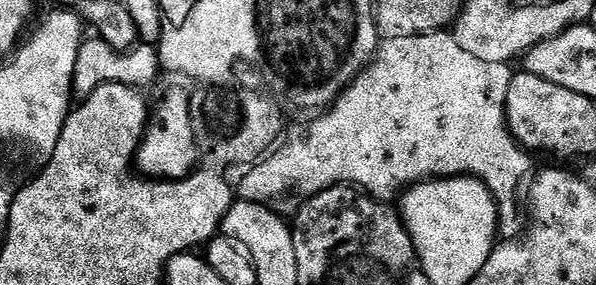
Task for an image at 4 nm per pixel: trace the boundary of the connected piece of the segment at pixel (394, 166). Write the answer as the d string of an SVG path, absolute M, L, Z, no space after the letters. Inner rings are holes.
M441 31L439 33L427 33L426 35L418 35L417 37L403 37L402 39L387 39L383 42L383 44L381 44L380 48L377 49L376 56L372 58L372 62L369 63L368 68L362 70L362 72L360 72L358 76L356 76L356 80L353 81L352 84L349 85L343 93L341 93L339 99L336 100L334 104L327 106L327 108L325 108L323 112L321 112L319 115L313 116L316 117L313 119L313 121L308 121L305 123L305 125L298 126L297 129L290 130L291 128L289 128L287 130L287 133L289 133L288 138L286 138L287 133L286 136L283 138L283 141L285 140L284 146L282 146L280 150L278 150L279 148L277 148L275 152L273 152L271 155L268 155L273 155L273 157L265 156L263 158L263 160L265 159L265 161L262 162L261 165L257 167L257 169L250 170L249 173L241 179L240 189L238 185L239 196L246 201L262 201L265 203L276 203L276 200L278 200L279 197L284 197L287 195L287 193L301 193L301 198L307 199L315 195L315 193L320 193L322 190L329 189L330 187L334 187L335 185L351 185L355 188L363 189L364 192L369 193L372 197L377 197L379 201L391 202L393 200L392 197L397 196L396 198L399 198L401 194L405 192L405 190L407 190L411 186L420 184L421 181L431 181L437 177L462 177L467 175L470 177L477 177L479 181L481 181L482 183L486 183L486 187L489 189L490 192L492 192L492 194L494 195L494 199L496 200L496 208L498 210L499 232L503 234L505 238L511 239L517 236L517 234L519 234L522 229L522 224L520 225L520 213L522 217L522 209L521 206L520 209L518 206L516 206L516 196L518 196L519 193L521 196L522 186L525 184L525 182L529 180L530 174L533 172L533 154L529 152L529 150L525 149L524 146L521 145L520 142L512 136L511 131L509 131L508 129L508 112L506 111L506 103L508 102L508 92L510 91L510 83L512 82L514 76L514 69L512 68L513 66L511 64L503 65L502 63L485 63L483 59L477 59L475 55L470 55L469 53L467 53L467 51L463 49L463 47L458 47L458 43L456 42L455 36L453 36L453 34L448 31Z

